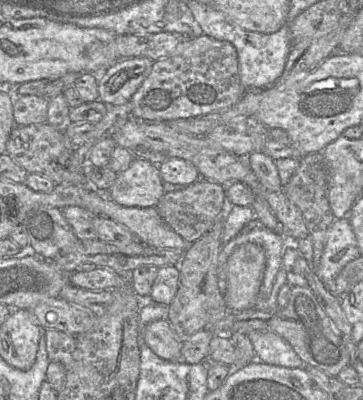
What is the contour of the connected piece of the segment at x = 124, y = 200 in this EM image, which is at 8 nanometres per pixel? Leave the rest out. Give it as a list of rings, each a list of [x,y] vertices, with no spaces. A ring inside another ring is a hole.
[[[134,158],[129,167],[118,173],[106,197],[124,207],[155,207],[165,193],[158,166]]]

